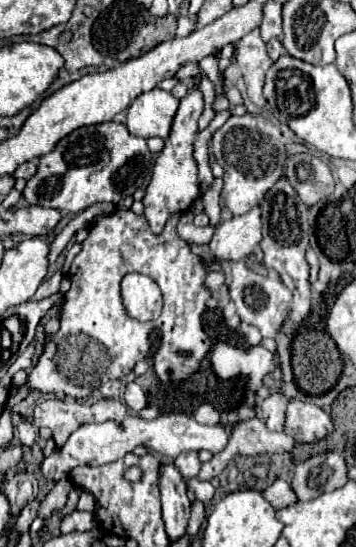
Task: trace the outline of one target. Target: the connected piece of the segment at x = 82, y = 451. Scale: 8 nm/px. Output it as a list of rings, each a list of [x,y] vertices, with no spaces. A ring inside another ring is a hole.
[[[161,414],[155,420],[143,420],[139,416],[127,416],[123,422],[101,422],[101,424],[83,424],[79,426],[61,448],[53,448],[49,456],[43,458],[39,464],[41,474],[47,480],[63,480],[75,466],[103,466],[115,460],[121,460],[127,452],[133,452],[135,446],[145,446],[149,450],[161,452],[163,456],[175,458],[181,452],[189,450],[209,450],[209,452],[221,452],[227,446],[229,436],[225,434],[223,426],[205,426],[195,422],[195,418],[187,414]]]

